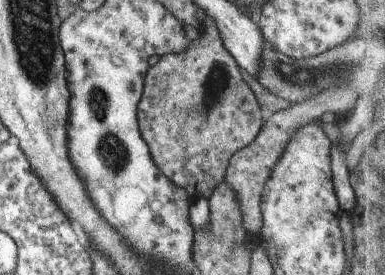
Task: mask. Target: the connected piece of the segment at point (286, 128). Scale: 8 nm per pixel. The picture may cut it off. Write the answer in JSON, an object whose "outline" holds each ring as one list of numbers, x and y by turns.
{"outline":[[331,89,319,92,317,96,313,96,307,102,300,102,289,108,267,115,263,123,263,128,261,128,255,140,252,140,251,144,240,148,231,157,226,168,226,182,233,186,233,190,237,194,237,200,239,200,239,206,241,206,241,216,243,216,243,228,251,236,258,237,260,234,260,230,262,229,261,193,263,192,267,178,271,176,271,171,277,166,279,157,285,152,291,136,299,128,303,128,305,124,309,124,312,120,315,121,315,119,323,116,324,113,331,111,336,101,341,101,342,116,345,115,347,109,352,108,352,96,350,93,346,90]]}

